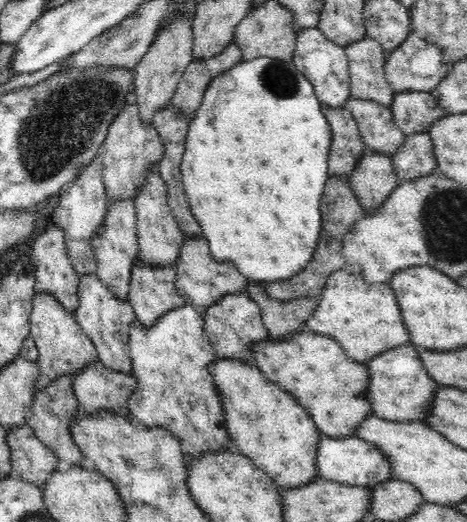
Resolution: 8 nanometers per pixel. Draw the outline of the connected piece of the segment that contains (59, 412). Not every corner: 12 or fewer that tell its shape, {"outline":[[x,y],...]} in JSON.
{"outline":[[71,377],[36,390],[25,423],[65,465],[85,458],[70,435]]}

